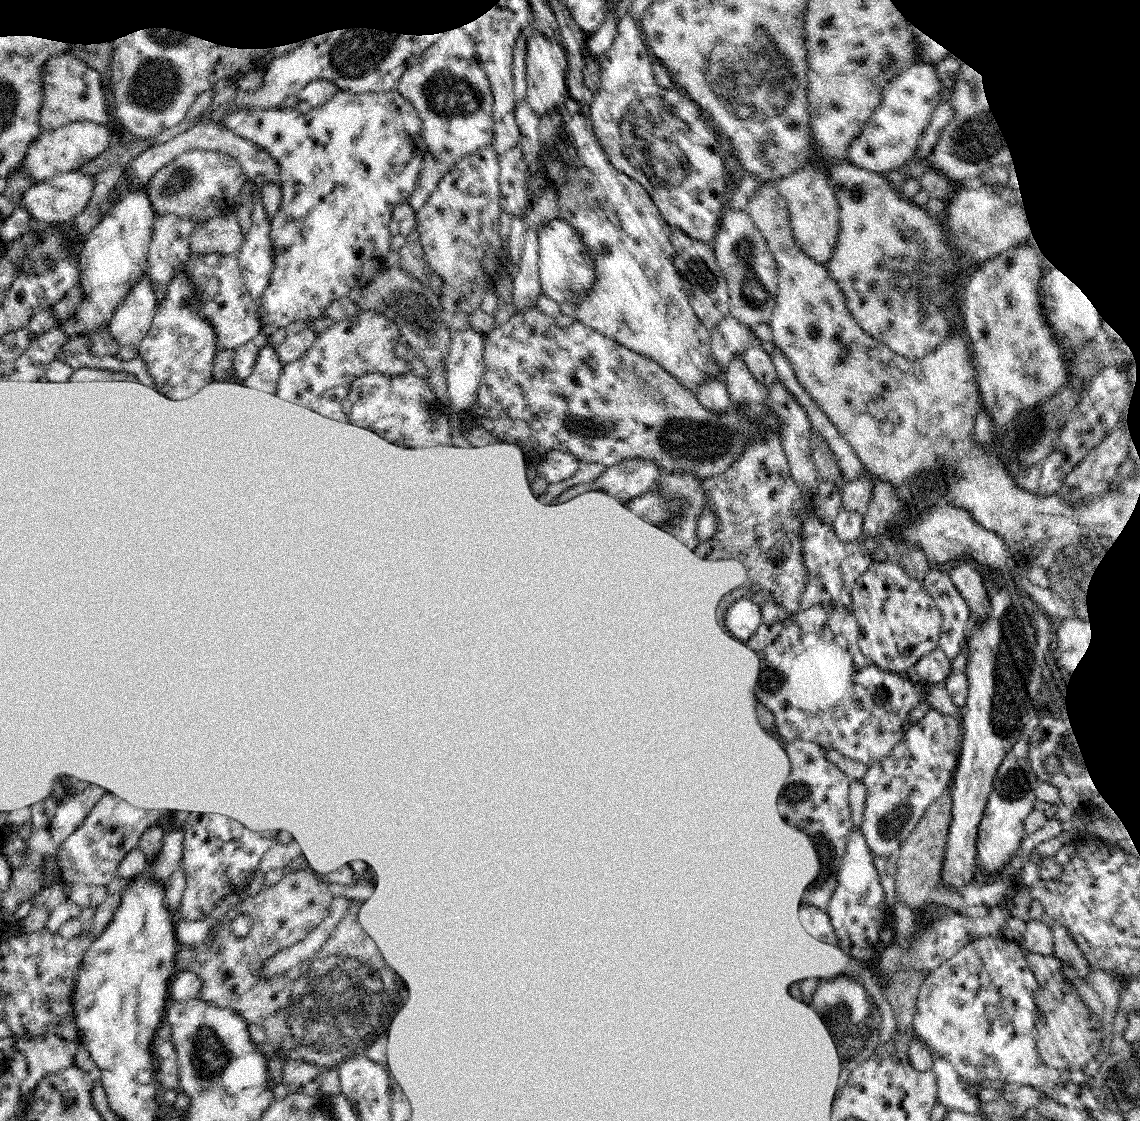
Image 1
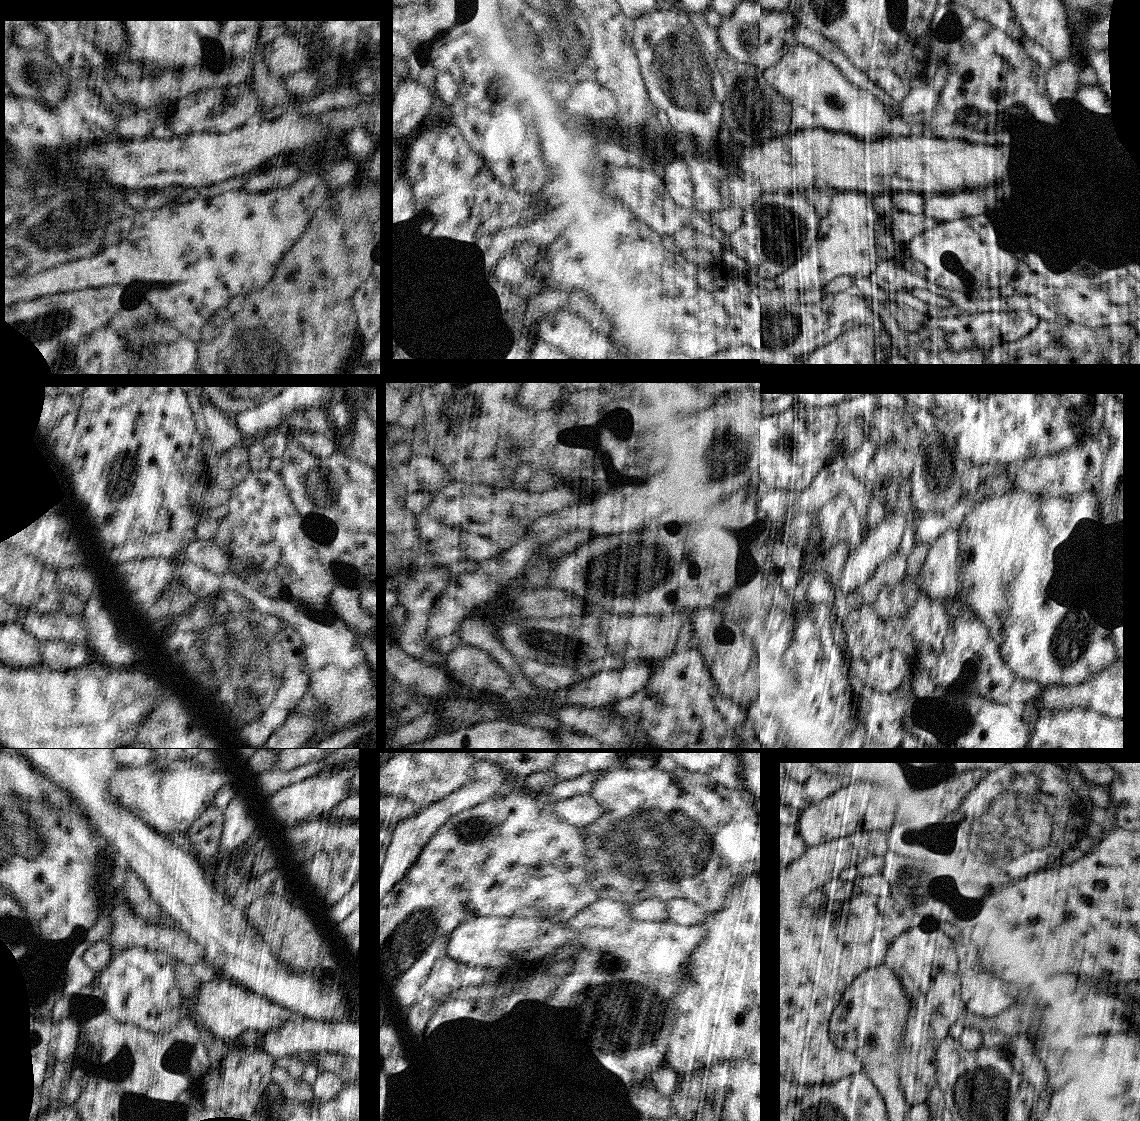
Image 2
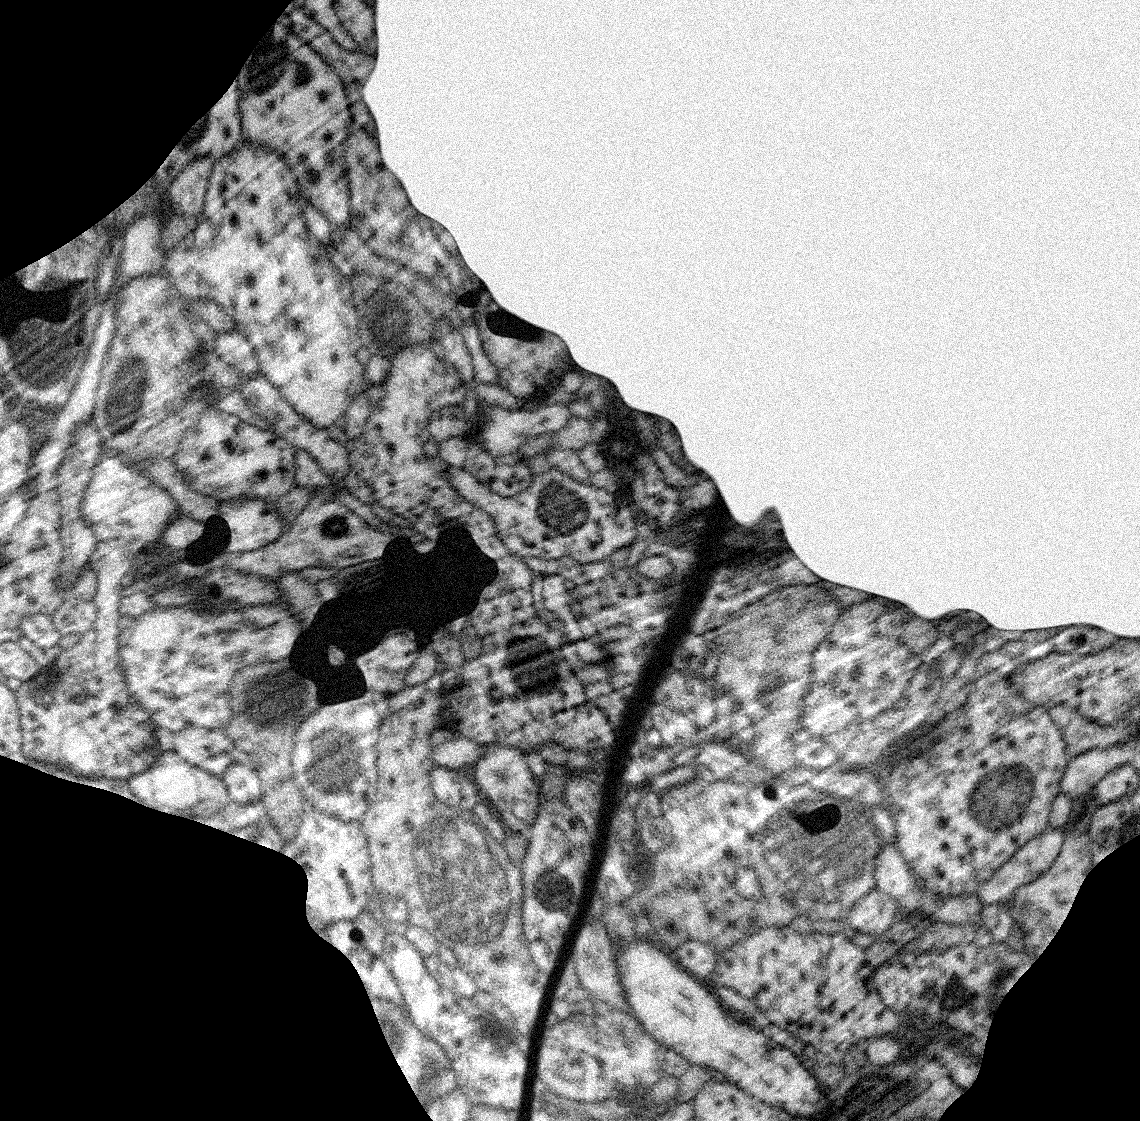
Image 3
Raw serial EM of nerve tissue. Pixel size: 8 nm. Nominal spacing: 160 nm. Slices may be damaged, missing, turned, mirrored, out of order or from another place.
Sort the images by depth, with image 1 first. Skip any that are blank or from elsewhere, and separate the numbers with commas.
1, 3, 2

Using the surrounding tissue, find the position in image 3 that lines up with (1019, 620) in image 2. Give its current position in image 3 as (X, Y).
(323, 105)

